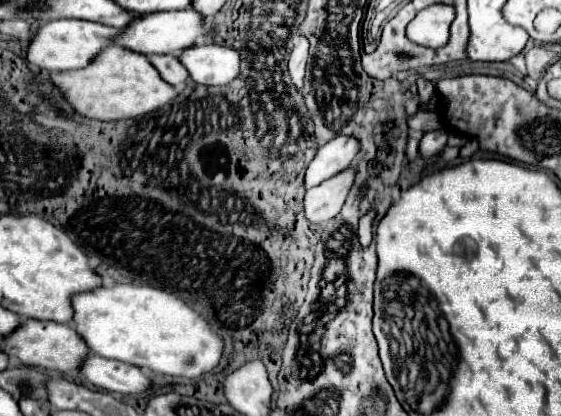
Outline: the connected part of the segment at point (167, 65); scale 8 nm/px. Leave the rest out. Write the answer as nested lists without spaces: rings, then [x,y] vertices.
[[[150,55],[148,61],[158,69],[162,79],[174,87],[182,87],[184,81],[188,79],[186,67],[174,55]]]

